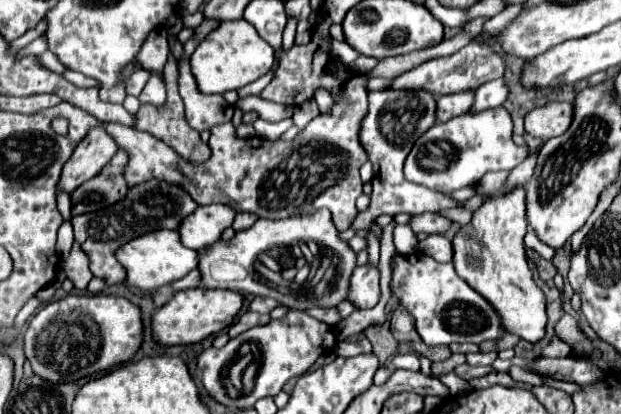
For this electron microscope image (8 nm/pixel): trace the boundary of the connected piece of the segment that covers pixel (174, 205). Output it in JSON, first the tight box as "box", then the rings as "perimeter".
{"box":[72,179,198,285],"perimeter":[[[152,179],[152,181],[142,183],[142,185],[132,185],[126,199],[112,205],[112,207],[100,209],[96,213],[84,213],[78,217],[72,217],[74,241],[80,243],[82,251],[88,255],[90,271],[94,277],[104,279],[108,285],[122,283],[126,275],[124,275],[122,265],[114,259],[114,251],[118,247],[122,247],[124,243],[128,243],[130,239],[144,235],[148,231],[178,229],[180,221],[186,215],[190,215],[196,207],[198,207],[196,201],[184,189]]]}

